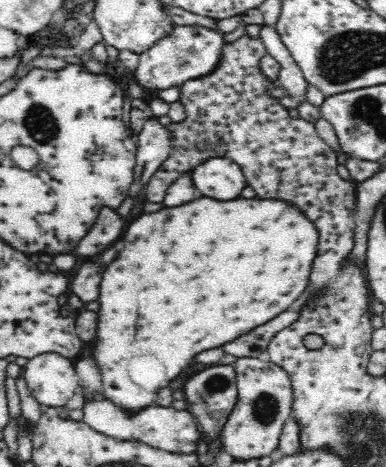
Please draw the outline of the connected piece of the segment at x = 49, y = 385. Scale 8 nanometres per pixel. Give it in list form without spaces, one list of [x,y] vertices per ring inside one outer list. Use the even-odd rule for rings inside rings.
[[[56,353],[39,354],[28,359],[21,376],[32,396],[49,407],[63,407],[80,386],[74,361]]]

